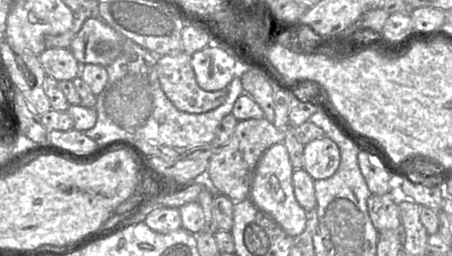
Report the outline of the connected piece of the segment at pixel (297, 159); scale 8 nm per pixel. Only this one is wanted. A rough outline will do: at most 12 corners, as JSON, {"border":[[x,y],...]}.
{"border":[[310,121],[290,128],[283,144],[294,169],[303,169],[305,145],[325,136]]}

